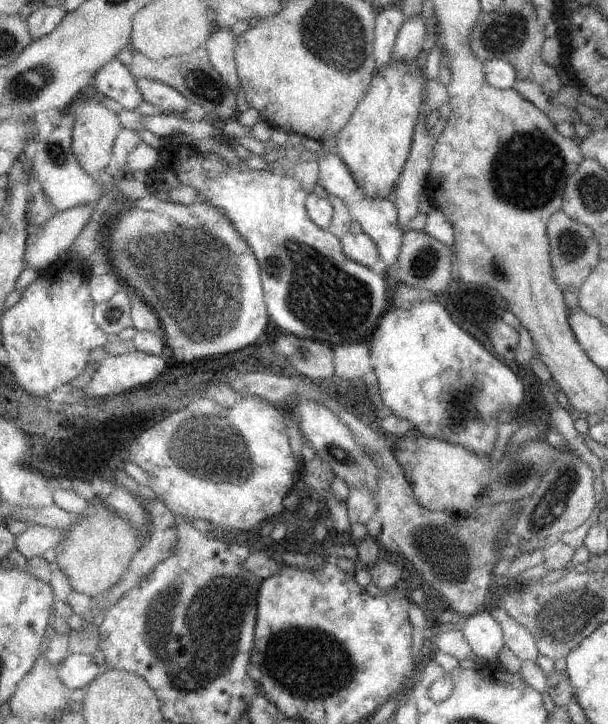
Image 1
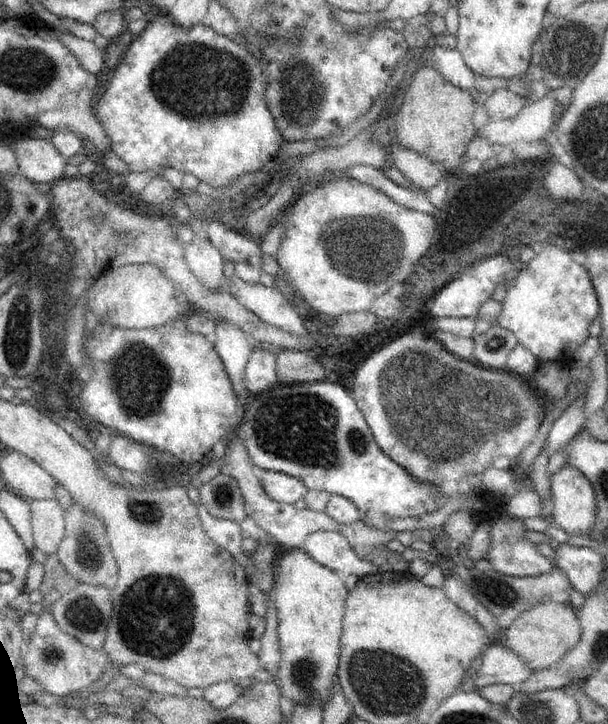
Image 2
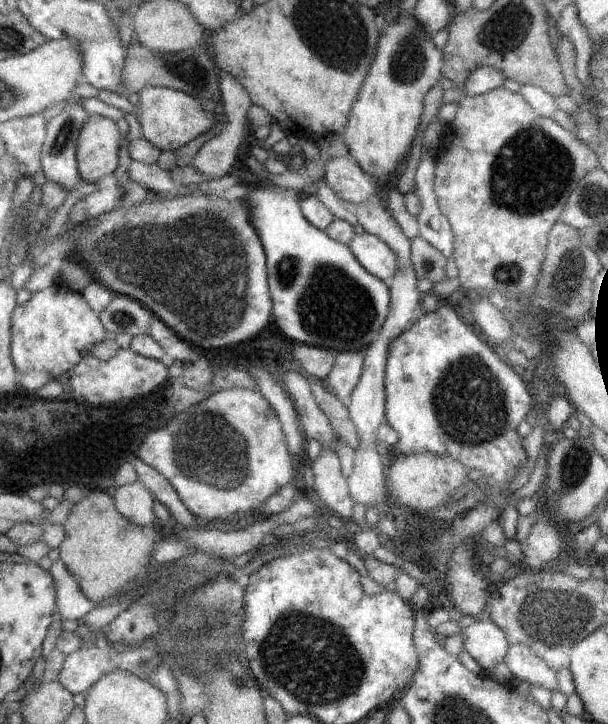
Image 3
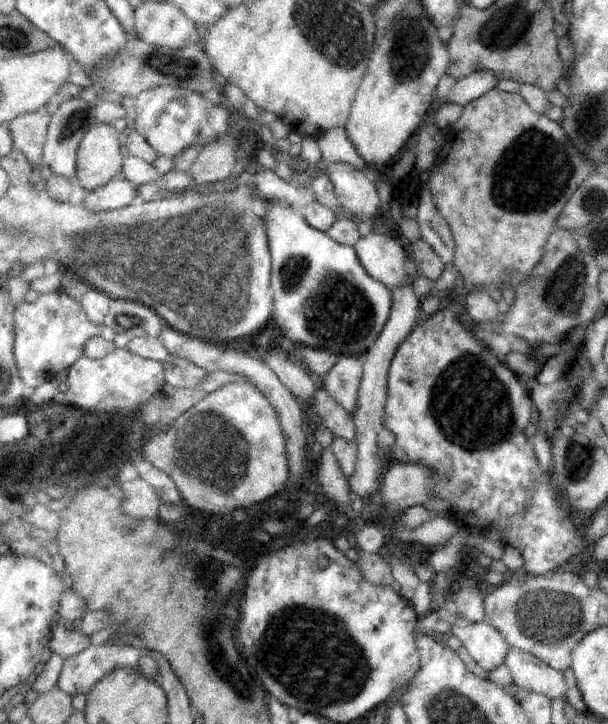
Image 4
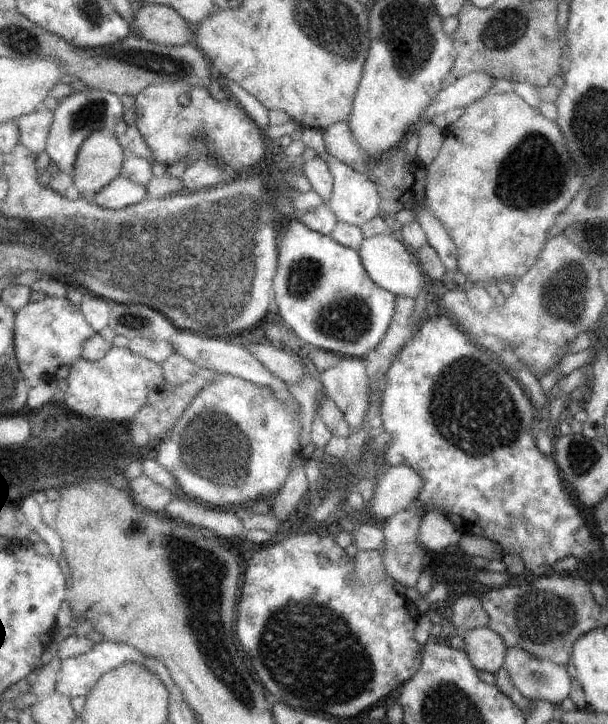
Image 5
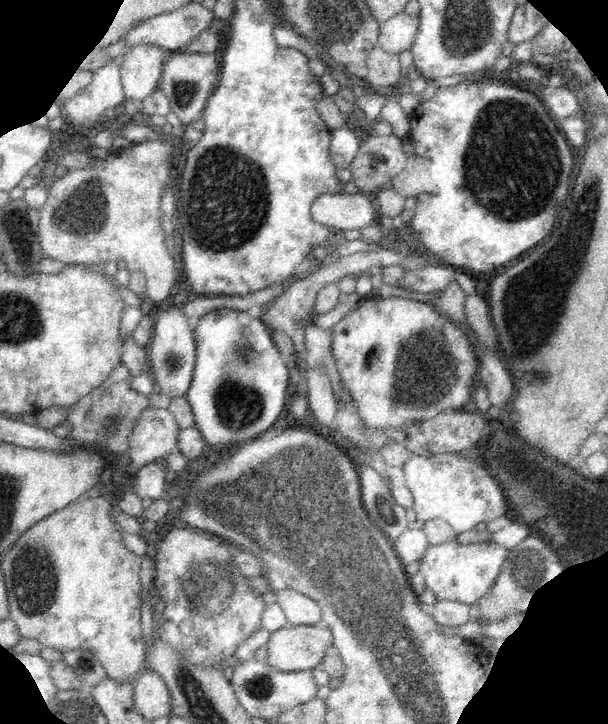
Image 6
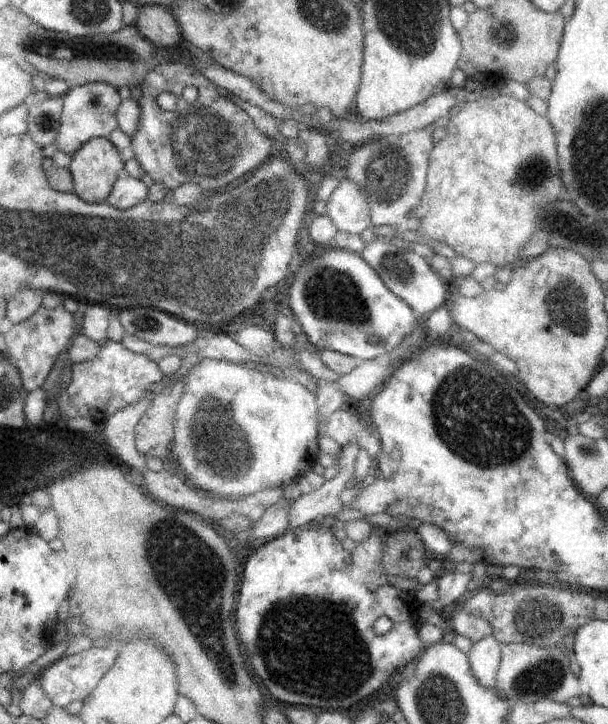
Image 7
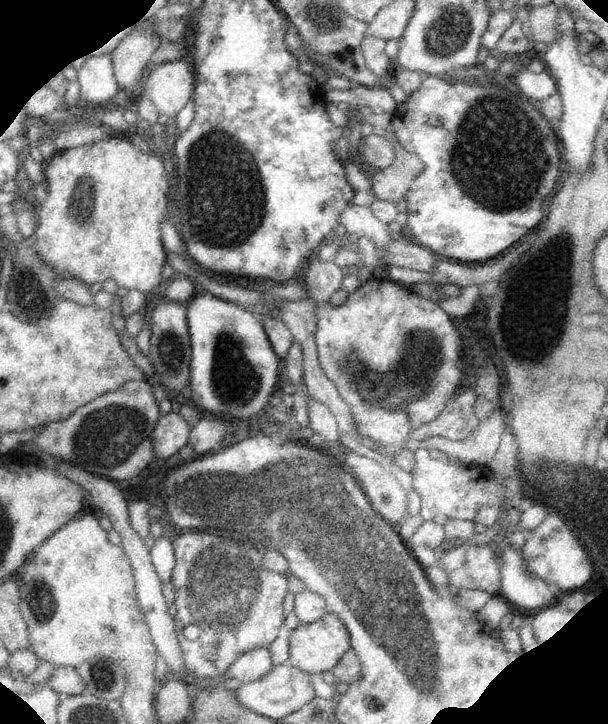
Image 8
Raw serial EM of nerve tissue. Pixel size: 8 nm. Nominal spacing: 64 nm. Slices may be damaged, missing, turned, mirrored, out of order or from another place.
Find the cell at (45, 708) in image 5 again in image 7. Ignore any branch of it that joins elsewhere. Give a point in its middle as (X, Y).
(58, 723)

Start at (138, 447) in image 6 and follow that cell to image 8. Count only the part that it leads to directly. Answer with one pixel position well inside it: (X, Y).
(170, 433)

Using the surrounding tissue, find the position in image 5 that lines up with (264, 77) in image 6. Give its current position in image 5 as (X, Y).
(542, 524)

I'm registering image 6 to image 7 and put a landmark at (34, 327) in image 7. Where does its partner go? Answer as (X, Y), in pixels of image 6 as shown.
(459, 586)

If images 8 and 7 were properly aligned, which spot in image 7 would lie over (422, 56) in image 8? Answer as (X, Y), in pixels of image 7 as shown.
(437, 662)

